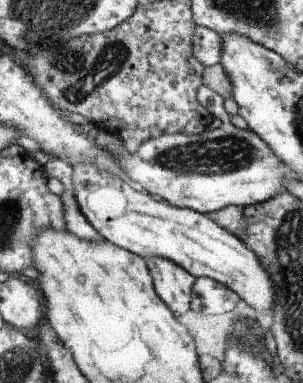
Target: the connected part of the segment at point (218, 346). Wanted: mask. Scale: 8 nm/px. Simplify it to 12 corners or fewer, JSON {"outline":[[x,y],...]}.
{"outline":[[190,309],[176,319],[188,329],[199,356],[223,363],[226,339],[238,319]]}

